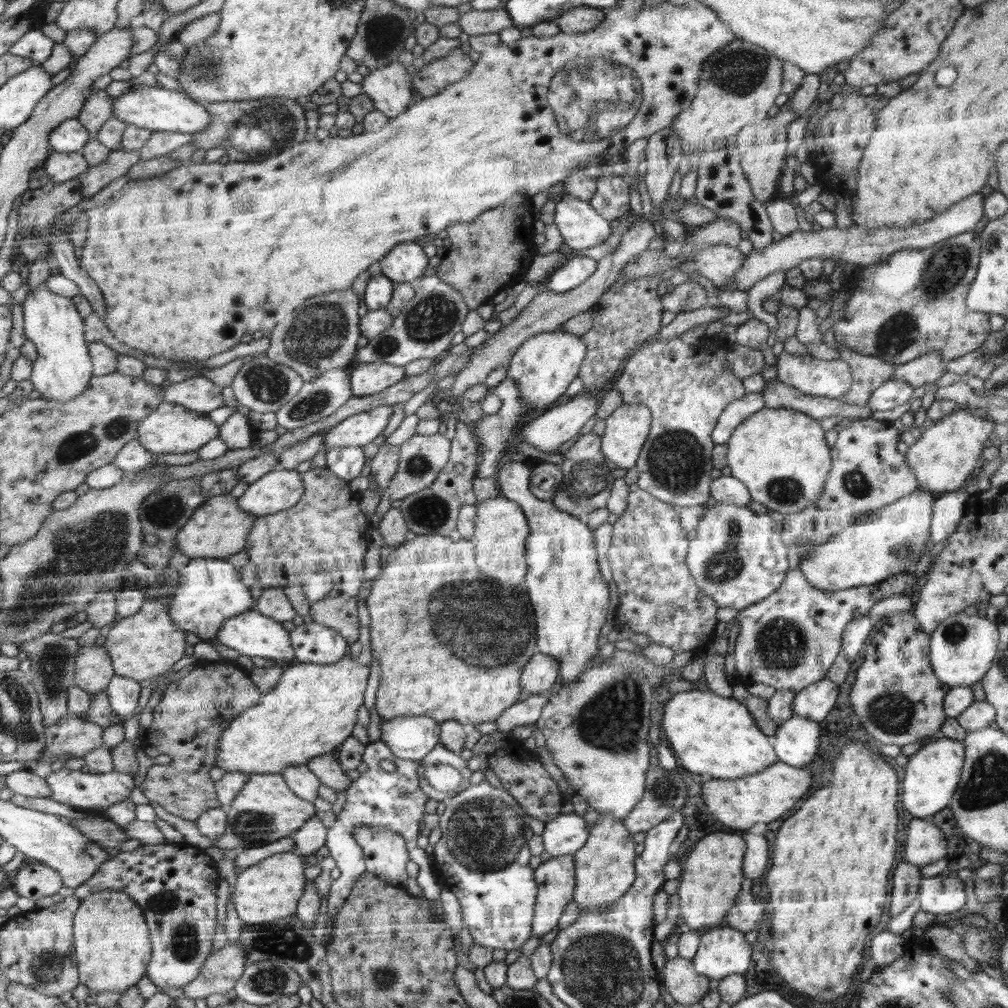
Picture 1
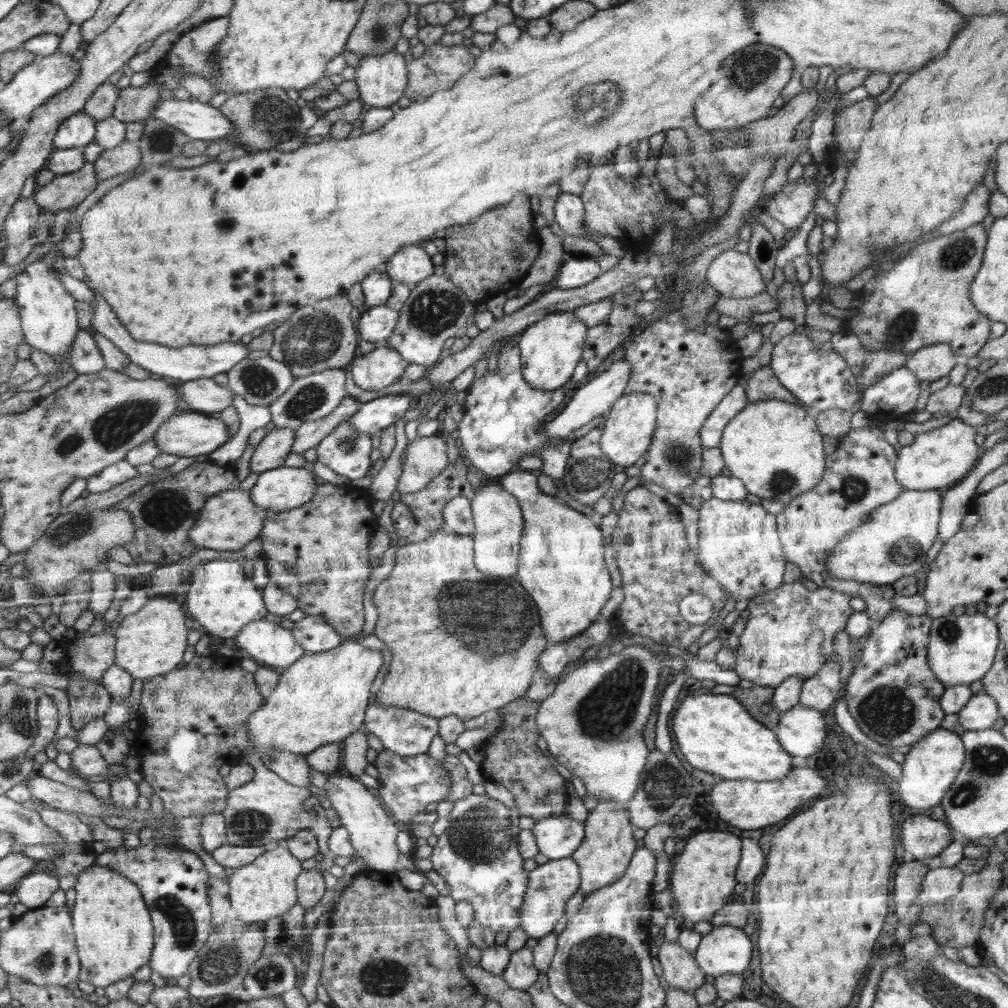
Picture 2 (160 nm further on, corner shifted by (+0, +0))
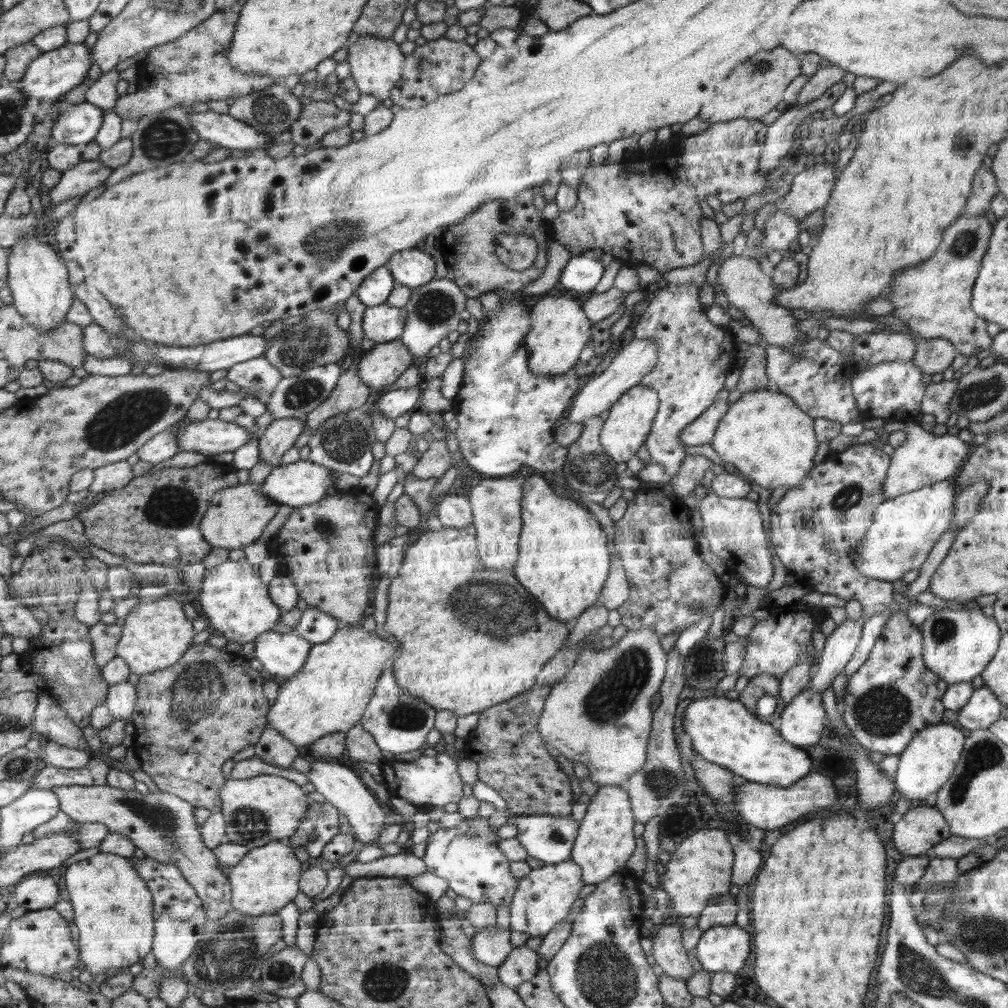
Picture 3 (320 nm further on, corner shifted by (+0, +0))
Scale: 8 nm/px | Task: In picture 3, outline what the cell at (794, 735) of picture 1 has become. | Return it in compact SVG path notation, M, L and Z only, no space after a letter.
M808 684L783 709L778 730L786 742L804 749L820 740L827 723L822 697Z

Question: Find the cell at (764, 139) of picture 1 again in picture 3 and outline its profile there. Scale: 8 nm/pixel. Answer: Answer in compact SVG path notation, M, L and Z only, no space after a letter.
M825 63L824 66L807 79L806 84L798 93L797 102L792 107L801 107L808 101L818 98L833 84L842 81L844 74L846 74L844 69Z

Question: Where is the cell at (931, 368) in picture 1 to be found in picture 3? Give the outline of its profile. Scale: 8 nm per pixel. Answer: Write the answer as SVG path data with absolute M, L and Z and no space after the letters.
M913 336L916 345L916 352L911 360L921 372L933 375L944 372L951 366L958 350L944 338L932 338L924 340L920 336Z

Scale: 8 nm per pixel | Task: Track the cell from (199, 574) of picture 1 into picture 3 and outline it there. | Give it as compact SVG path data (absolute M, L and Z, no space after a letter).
M227 559L217 566L208 567L200 596L194 603L199 614L207 618L210 629L215 634L242 645L254 641L262 633L269 632L279 622L282 612L282 608L271 598L269 586L246 564L246 560L242 566Z

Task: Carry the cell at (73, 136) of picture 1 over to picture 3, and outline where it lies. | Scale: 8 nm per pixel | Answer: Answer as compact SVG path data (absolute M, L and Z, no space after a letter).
M85 100L58 114L51 138L55 144L88 145L96 141L98 128L102 125L102 108Z

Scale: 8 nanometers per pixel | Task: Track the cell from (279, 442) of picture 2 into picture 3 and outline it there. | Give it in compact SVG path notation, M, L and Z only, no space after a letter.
M305 418L273 420L259 438L259 461L279 466L282 455L292 448L305 429Z

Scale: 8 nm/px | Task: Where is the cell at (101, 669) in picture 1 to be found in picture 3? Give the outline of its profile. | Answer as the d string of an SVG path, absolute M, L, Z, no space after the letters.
M96 623L89 627L89 637L93 641L95 662L102 668L107 662L117 656L117 644L123 636L121 626Z

